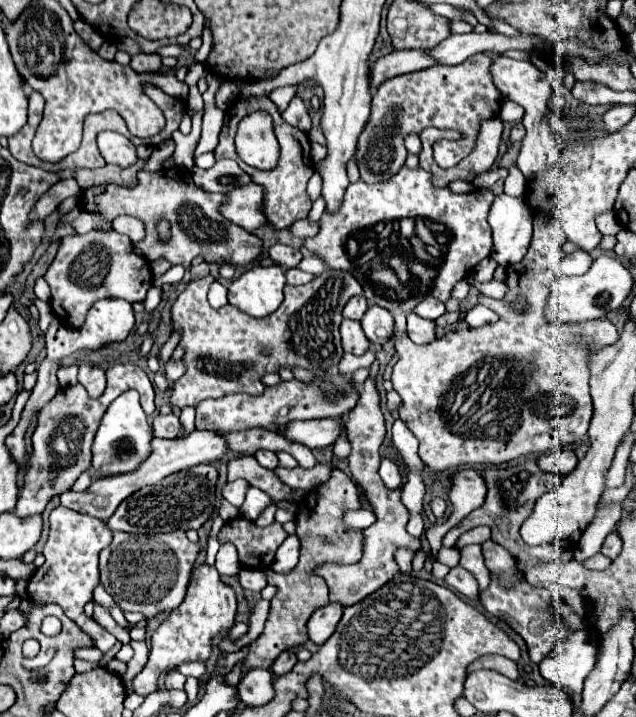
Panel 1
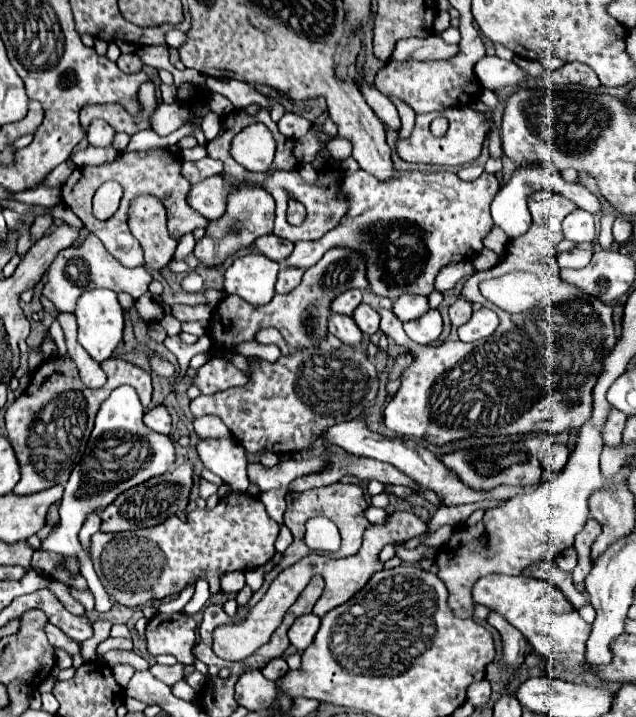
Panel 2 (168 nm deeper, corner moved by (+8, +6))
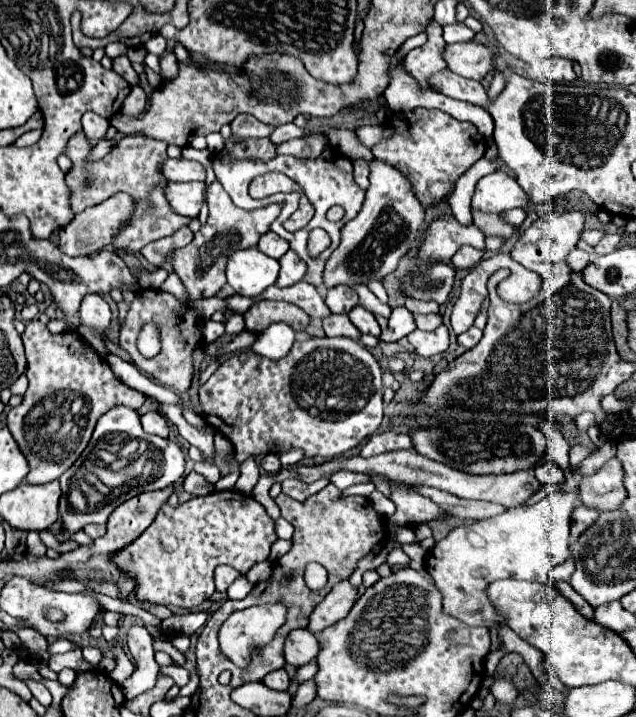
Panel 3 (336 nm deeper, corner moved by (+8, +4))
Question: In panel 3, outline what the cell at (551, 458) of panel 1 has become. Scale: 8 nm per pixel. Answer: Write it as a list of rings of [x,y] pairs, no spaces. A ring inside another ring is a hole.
[[[554,462],[538,466],[538,468],[536,468],[536,478],[538,478],[544,486],[560,486],[560,484],[564,484],[564,480],[566,480],[562,468],[556,466]]]

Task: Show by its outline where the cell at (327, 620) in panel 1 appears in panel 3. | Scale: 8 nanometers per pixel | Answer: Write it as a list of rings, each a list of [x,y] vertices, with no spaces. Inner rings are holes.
[[[306,628],[294,630],[286,638],[286,644],[284,644],[286,664],[300,668],[300,666],[308,664],[310,660],[314,660],[316,656],[318,656],[318,642],[310,630],[306,630]]]

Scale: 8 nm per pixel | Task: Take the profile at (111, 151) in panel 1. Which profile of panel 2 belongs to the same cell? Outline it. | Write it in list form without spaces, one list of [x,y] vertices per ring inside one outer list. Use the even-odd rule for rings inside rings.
[[[94,120],[90,124],[90,130],[88,130],[88,142],[92,146],[100,146],[100,148],[106,148],[106,146],[112,146],[114,142],[114,130],[110,128],[110,124],[106,124],[104,120]]]

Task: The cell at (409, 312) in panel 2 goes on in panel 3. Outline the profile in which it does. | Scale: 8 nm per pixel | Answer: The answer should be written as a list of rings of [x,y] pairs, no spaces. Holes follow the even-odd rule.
[[[394,308],[388,318],[388,328],[384,332],[380,332],[378,340],[380,342],[398,342],[400,338],[408,336],[414,328],[416,326],[414,326],[412,312],[408,312],[406,308]]]

